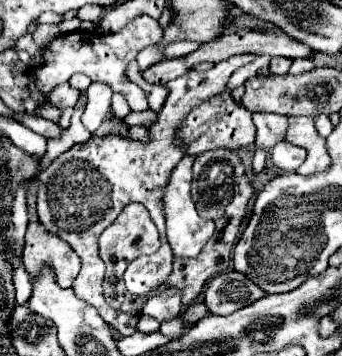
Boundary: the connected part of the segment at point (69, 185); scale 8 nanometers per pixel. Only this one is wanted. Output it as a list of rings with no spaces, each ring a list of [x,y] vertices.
[[[239,53],[229,59],[219,61],[211,71],[189,71],[183,77],[177,77],[167,83],[167,99],[157,113],[157,119],[149,127],[149,141],[135,141],[121,135],[105,135],[105,137],[91,137],[85,143],[71,147],[69,151],[61,153],[49,167],[37,173],[37,215],[41,225],[67,241],[71,249],[81,257],[81,271],[73,281],[75,295],[93,305],[105,323],[119,331],[121,335],[131,335],[135,331],[137,319],[135,315],[125,315],[121,311],[113,311],[103,299],[103,261],[97,251],[97,239],[105,227],[109,227],[117,215],[123,211],[127,203],[143,203],[149,211],[153,223],[161,235],[161,247],[153,255],[137,257],[127,269],[127,289],[133,295],[149,295],[157,291],[171,275],[173,253],[165,239],[165,217],[161,207],[161,189],[169,171],[187,155],[187,145],[179,139],[181,121],[193,111],[193,107],[217,97],[223,93],[229,75],[257,59],[257,53]]]

